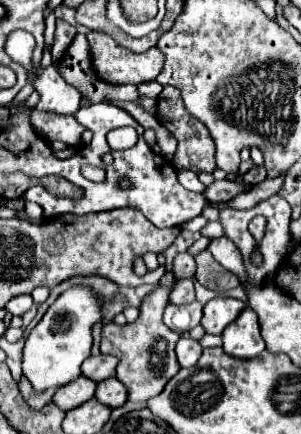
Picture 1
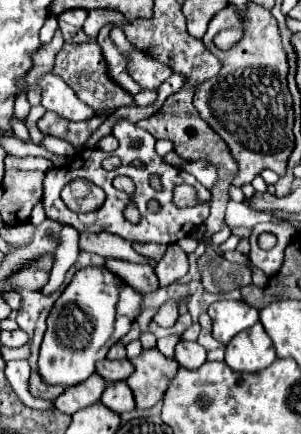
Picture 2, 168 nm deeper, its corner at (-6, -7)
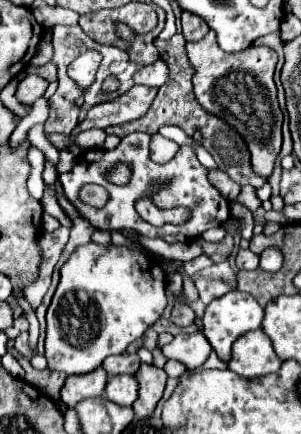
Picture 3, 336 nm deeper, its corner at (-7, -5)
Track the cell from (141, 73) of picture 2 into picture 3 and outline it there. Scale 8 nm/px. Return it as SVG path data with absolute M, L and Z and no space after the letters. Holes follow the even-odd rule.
M156 60L134 74L134 82L144 84L144 86L160 88L162 84L166 84L166 80L168 80L168 66L164 60Z

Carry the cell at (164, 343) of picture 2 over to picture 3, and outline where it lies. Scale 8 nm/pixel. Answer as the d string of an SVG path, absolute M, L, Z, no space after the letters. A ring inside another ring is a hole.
M168 360L168 362L166 362L166 366L164 366L164 370L166 370L166 374L168 374L170 378L180 378L188 368L186 368L182 362Z

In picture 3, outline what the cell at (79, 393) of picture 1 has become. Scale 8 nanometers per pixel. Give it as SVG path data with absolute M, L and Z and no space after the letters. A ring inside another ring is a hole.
M96 368L88 374L80 374L80 376L68 376L66 384L60 390L60 400L68 408L72 408L84 398L102 396L106 382L108 382L108 374L104 368Z

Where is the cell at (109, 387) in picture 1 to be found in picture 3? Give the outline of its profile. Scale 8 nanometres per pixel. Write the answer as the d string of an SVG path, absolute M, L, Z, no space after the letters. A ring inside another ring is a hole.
M120 374L120 376L110 376L104 396L120 406L132 406L132 402L138 396L138 380L130 374Z

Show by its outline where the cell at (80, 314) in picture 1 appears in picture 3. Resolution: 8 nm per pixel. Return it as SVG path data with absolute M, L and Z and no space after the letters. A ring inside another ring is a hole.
M90 242L78 246L60 268L60 284L46 314L46 358L50 370L58 370L64 374L88 374L96 370L104 362L104 358L122 354L128 344L142 338L142 334L162 316L168 304L166 284L166 270L154 256L146 256L130 246L116 244L100 246Z

